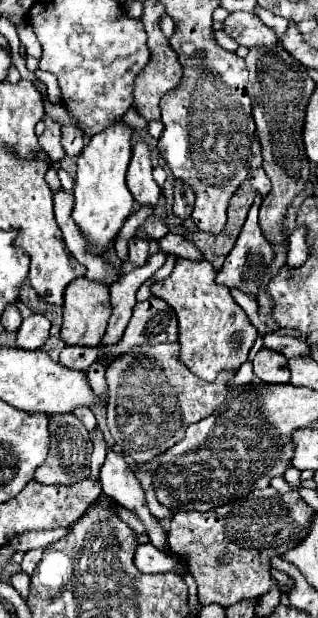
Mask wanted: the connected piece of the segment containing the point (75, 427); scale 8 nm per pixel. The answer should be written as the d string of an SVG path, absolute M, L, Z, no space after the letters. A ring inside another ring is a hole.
M72 414L48 416L50 420L50 452L44 464L36 468L34 478L42 484L76 484L90 476L90 456L92 442L88 438L86 426Z

